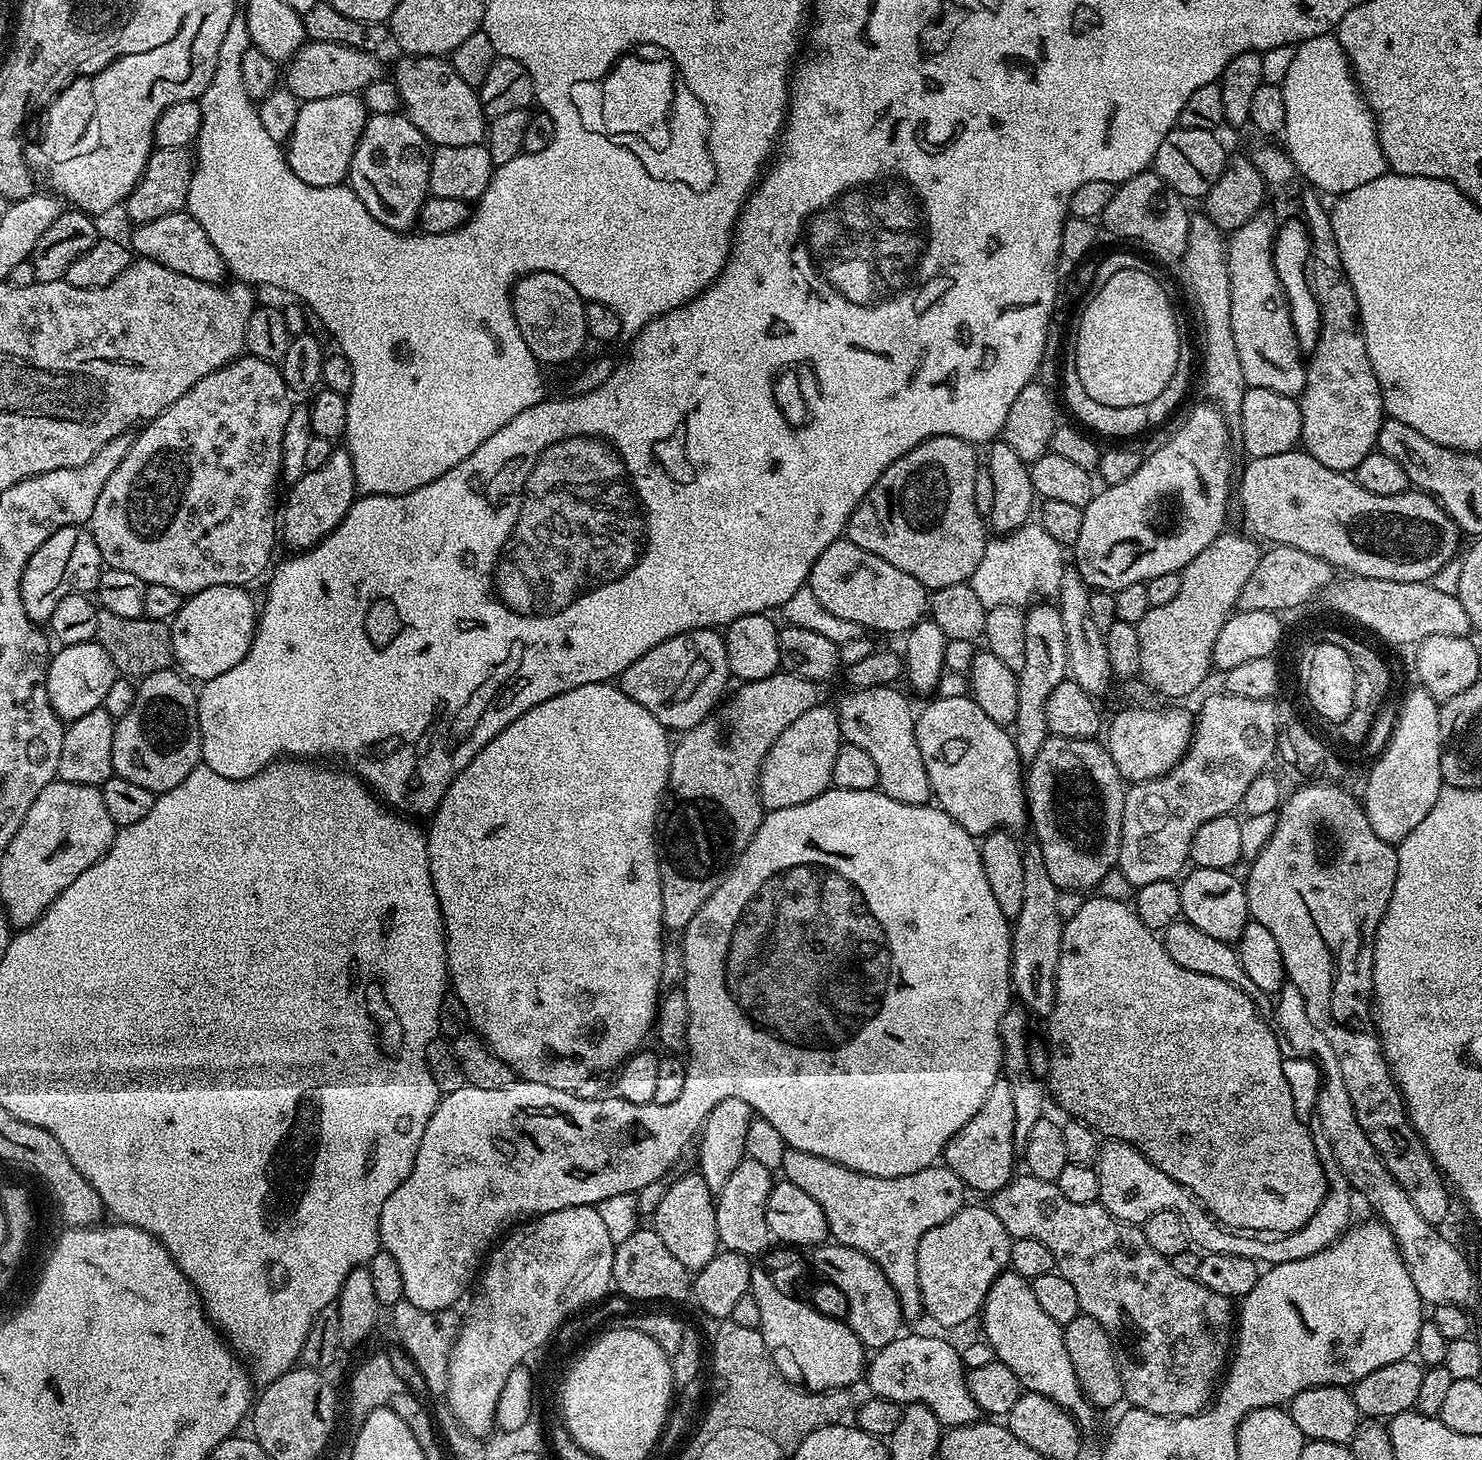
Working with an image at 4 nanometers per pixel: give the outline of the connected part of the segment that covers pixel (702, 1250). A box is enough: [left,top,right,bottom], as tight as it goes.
[650,1170,721,1270]

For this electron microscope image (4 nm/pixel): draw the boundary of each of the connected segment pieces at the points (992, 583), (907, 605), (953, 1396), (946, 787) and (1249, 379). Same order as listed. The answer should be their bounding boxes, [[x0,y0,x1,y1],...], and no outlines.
[[970,522,1065,609],[807,538,930,634],[866,1334,981,1429],[916,695,1029,838],[1226,215,1306,398]]

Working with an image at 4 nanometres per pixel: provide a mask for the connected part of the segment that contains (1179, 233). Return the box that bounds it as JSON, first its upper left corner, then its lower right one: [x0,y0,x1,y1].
[1102,172,1190,261]

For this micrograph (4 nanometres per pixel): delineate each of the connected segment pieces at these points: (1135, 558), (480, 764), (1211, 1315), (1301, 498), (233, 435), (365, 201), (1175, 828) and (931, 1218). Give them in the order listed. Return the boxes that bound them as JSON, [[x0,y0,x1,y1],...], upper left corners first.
[[1074,403,1232,594],[426,682,672,1089],[990,1174,1234,1418],[1240,450,1460,582],[90,354,294,594],[347,112,432,233],[1118,690,1278,889],[779,1148,966,1321]]

